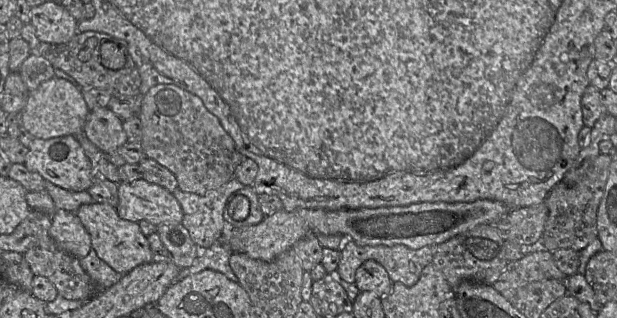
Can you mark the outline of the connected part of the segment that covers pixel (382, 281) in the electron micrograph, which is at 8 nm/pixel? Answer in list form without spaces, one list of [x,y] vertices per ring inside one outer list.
[[[367,260],[357,269],[355,284],[361,292],[372,292],[379,298],[389,296],[393,288],[388,272],[375,260]]]

